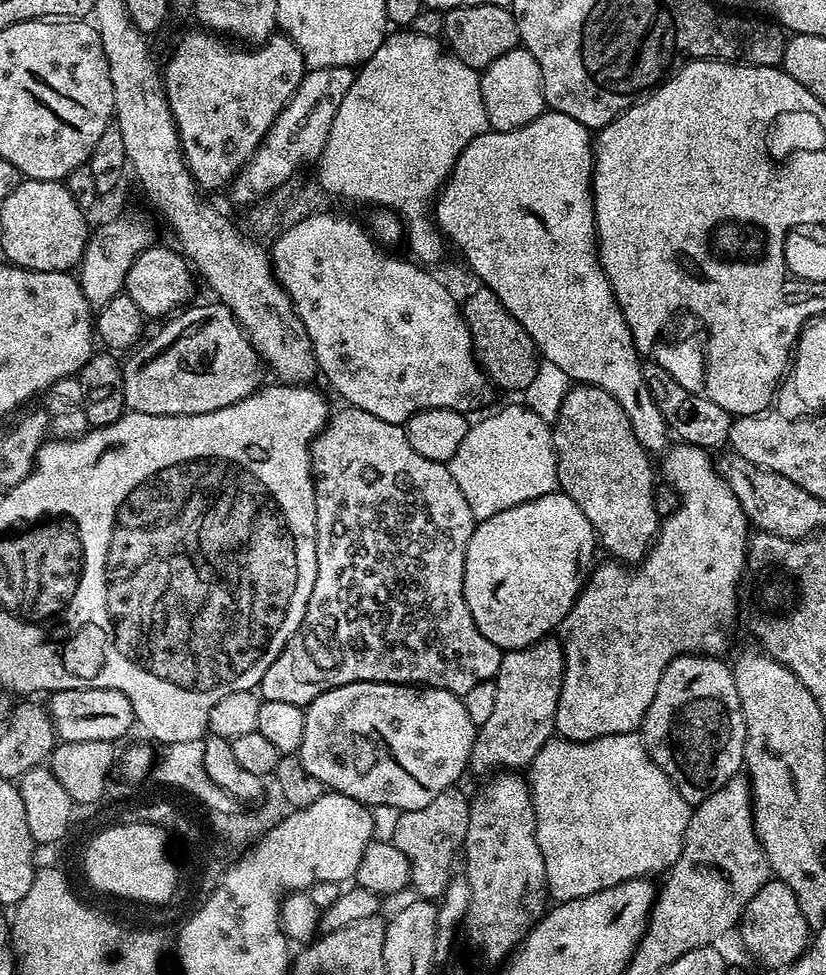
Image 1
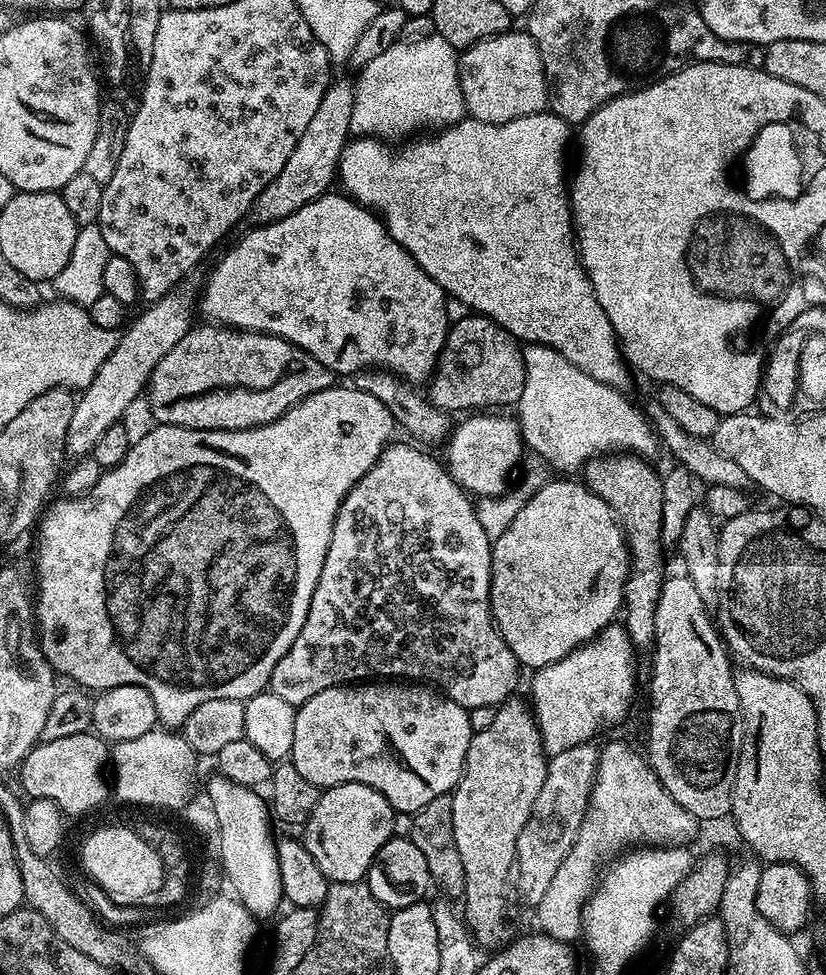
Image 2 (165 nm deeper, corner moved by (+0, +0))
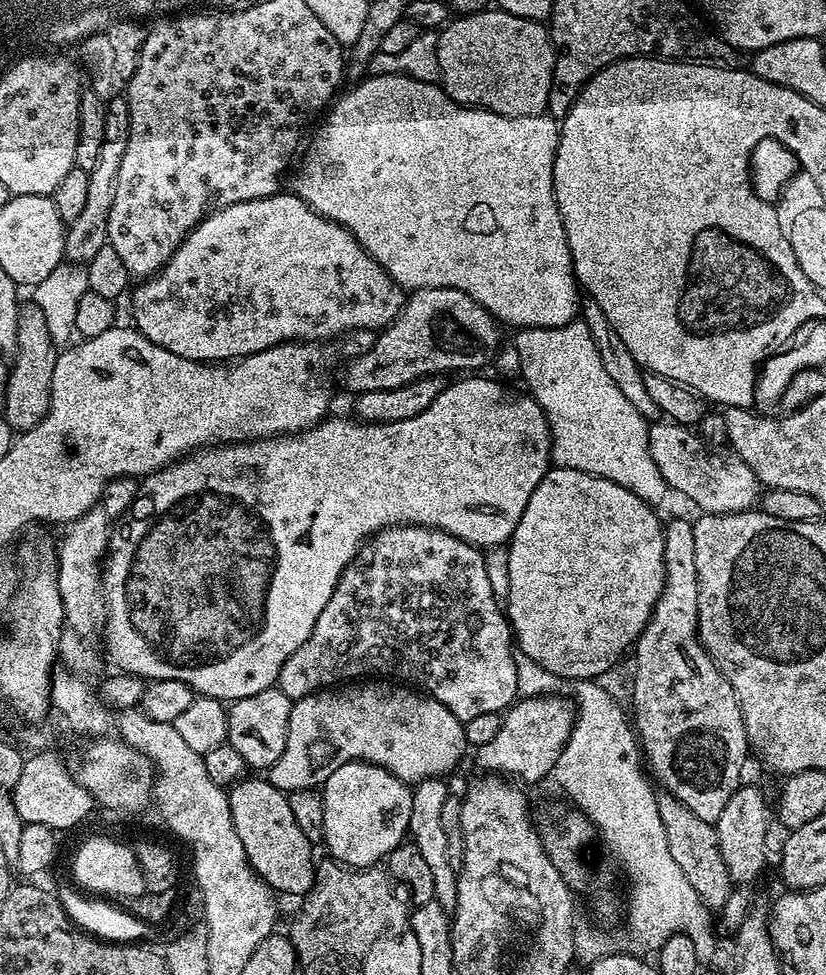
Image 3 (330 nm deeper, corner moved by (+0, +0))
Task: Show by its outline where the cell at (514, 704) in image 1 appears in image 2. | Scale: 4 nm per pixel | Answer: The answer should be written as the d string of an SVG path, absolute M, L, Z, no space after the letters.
M509 698L496 708L494 723L487 730L472 733L472 741L466 750L464 773L460 775L460 780L451 793L454 842L458 846L458 855L462 858L464 871L462 903L465 904L465 908L462 908L462 916L477 945L484 950L499 949L513 939L514 934L504 921L508 916L508 900L504 895L507 894L508 888L510 892L510 877L513 875L516 862L515 843L518 842L518 834L526 826L534 802L541 793L549 761L529 701L516 699Z

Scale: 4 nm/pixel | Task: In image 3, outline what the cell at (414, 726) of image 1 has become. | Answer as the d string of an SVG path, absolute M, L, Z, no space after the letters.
M368 678L363 682L348 682L343 686L333 686L327 690L311 692L309 696L303 696L300 700L295 701L290 710L286 750L282 754L282 758L278 758L278 762L267 769L266 778L274 787L281 788L285 794L303 788L319 789L326 782L326 778L330 778L330 774L334 774L334 770L338 770L338 766L346 766L355 760L362 760L366 764L377 764L386 770L390 770L390 774L398 777L403 784L415 786L424 780L447 777L449 775L447 772L463 758L464 748L466 749L466 741L463 723L458 718L454 718L454 714L450 714L450 710L446 706L442 706L442 702L438 702L434 697L425 694L423 691L413 690L400 682L389 682L384 678Z

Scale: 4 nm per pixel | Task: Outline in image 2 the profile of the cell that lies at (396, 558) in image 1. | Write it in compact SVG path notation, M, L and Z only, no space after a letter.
M389 443L378 458L378 462L374 462L372 469L344 495L332 527L332 537L326 550L322 574L316 583L310 610L306 614L306 622L298 638L294 638L288 653L280 659L278 666L274 666L270 690L278 694L278 698L286 698L286 702L299 706L305 704L310 698L314 698L314 694L339 684L364 682L369 678L407 678L412 682L427 682L435 686L443 695L458 702L463 708L469 710L482 706L496 708L515 693L512 691L515 690L516 683L520 680L522 665L516 659L514 650L506 646L506 642L500 636L492 620L492 607L488 601L492 581L492 541L488 539L486 530L482 530L478 522L473 497L461 488L460 483L448 473L447 467L441 461L439 464L428 453L431 451L415 443L396 443Z

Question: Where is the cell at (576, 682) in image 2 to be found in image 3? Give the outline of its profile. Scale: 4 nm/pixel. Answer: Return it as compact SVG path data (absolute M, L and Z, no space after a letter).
M560 694L520 698L503 713L497 736L486 746L475 749L476 760L485 768L485 773L511 778L521 785L536 784L548 780L559 755L567 746L574 721L574 706Z

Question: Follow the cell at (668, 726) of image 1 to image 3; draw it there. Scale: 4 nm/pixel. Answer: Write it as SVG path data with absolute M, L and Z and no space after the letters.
M672 520L664 524L664 589L654 610L652 617L648 619L642 634L636 640L634 653L636 652L636 673L632 676L632 704L636 707L636 718L634 717L635 734L642 745L642 756L646 761L647 767L652 767L652 772L661 780L663 791L672 793L678 802L682 802L698 818L714 822L718 814L722 814L722 809L726 807L726 802L730 802L730 794L734 794L736 788L741 787L742 779L740 775L744 772L744 759L750 756L750 745L746 726L742 718L742 710L738 706L738 698L730 686L730 682L717 666L716 661L710 658L710 654L704 648L704 643L700 641L700 627L698 626L698 566L694 559L694 530L692 520Z

